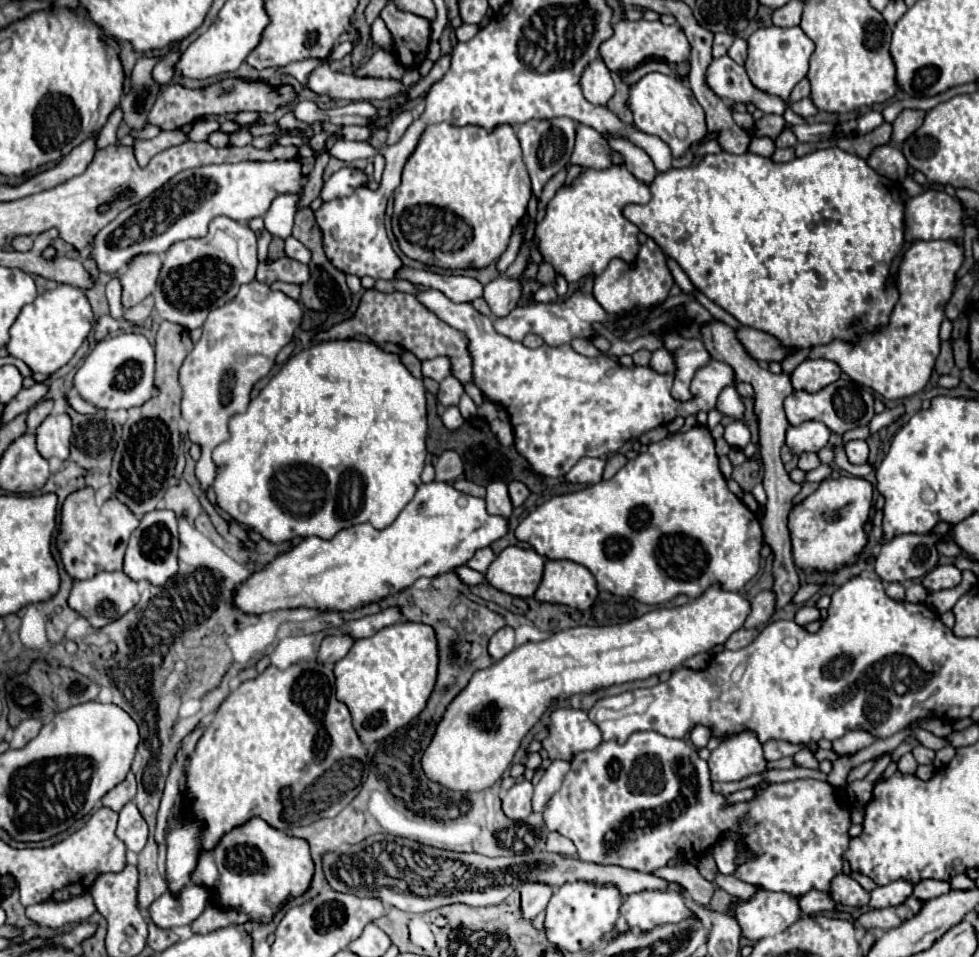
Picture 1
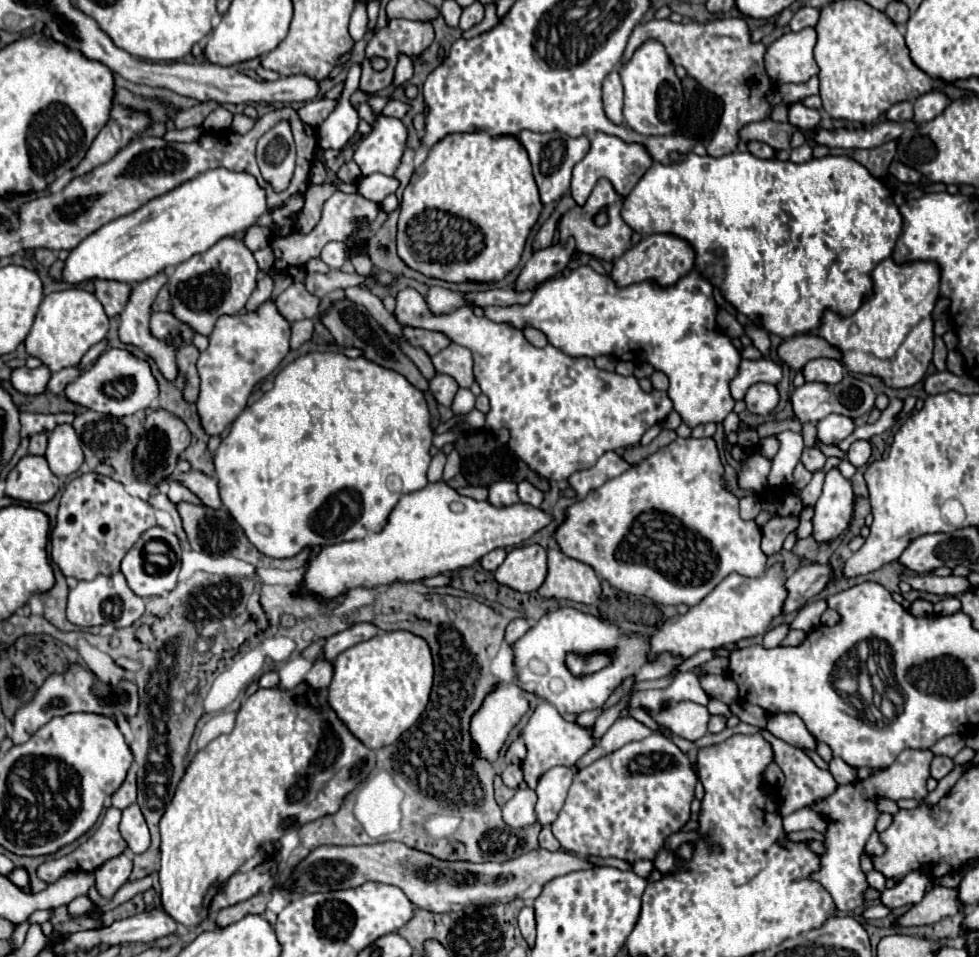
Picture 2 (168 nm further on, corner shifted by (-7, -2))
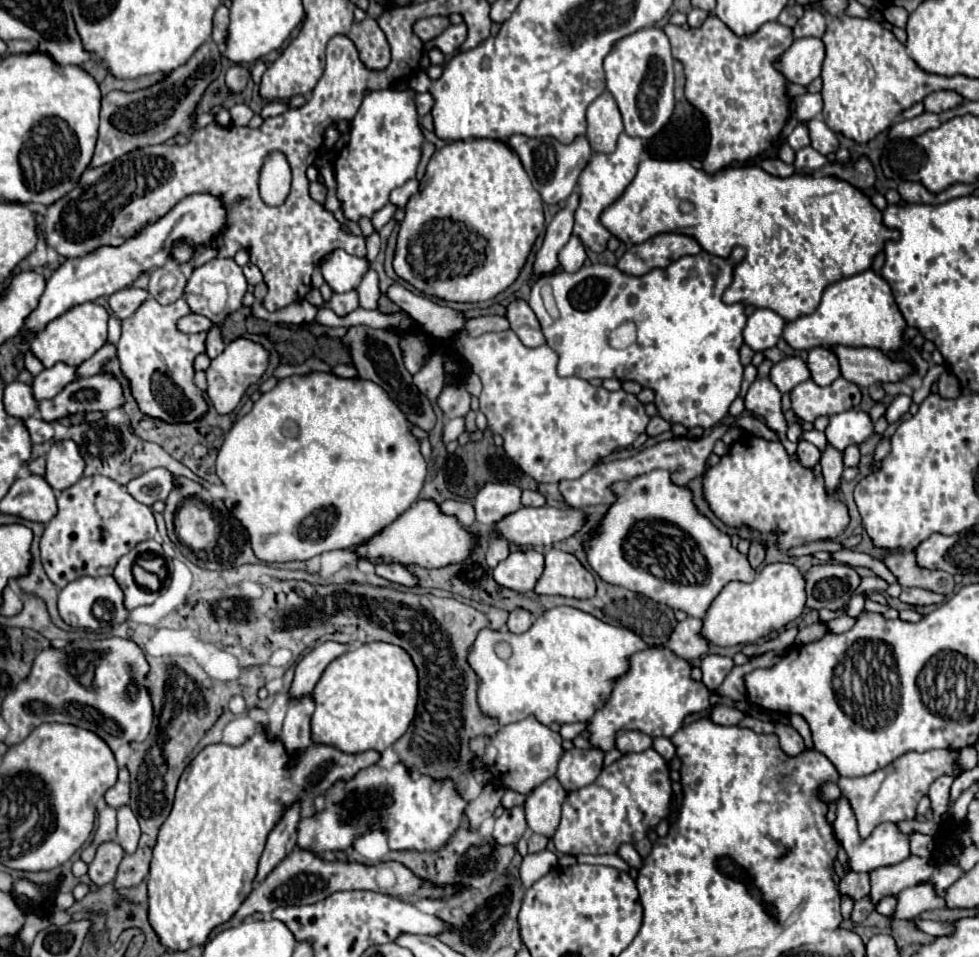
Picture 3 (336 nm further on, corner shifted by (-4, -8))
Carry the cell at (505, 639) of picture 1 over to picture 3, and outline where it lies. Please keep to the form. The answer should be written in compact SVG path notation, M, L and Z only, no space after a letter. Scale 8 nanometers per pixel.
M515 609L509 613L509 621L507 621L507 629L511 633L523 633L531 627L531 617L529 617L529 611L525 609Z

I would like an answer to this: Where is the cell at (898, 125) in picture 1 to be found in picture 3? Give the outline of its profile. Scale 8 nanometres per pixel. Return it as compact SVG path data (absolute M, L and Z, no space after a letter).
M937 91L927 95L923 101L927 113L943 113L943 111L959 107L961 103L963 103L963 97L957 95L955 91Z

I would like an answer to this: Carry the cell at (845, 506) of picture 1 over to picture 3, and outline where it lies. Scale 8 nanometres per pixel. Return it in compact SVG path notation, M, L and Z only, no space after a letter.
M831 445L821 455L821 467L823 467L823 479L825 479L825 491L829 495L837 493L841 485L841 473L843 473L843 457L841 451L835 451Z

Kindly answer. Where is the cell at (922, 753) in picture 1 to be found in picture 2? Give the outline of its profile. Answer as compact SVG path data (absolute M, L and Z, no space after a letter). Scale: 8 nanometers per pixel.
M934 757L934 761L932 761L932 777L936 781L946 777L952 769L954 769L954 759L950 759L950 757Z

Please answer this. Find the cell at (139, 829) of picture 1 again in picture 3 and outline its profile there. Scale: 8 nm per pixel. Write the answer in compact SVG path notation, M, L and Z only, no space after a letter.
M129 807L117 809L117 843L125 849L125 853L135 853L137 843L141 837L141 829L137 823L137 817Z

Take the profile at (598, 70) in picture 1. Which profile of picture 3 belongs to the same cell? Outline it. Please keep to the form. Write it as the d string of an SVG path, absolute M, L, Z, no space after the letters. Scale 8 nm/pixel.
M603 91L587 109L587 139L595 151L611 153L619 133L623 131L623 121L619 107L609 91Z

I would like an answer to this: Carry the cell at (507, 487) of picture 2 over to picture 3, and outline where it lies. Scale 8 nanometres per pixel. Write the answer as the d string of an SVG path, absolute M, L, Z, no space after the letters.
M489 483L475 497L477 521L483 525L493 525L517 509L521 509L521 489L511 483Z

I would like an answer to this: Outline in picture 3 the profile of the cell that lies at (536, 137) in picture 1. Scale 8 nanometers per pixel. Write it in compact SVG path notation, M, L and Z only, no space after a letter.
M513 135L509 139L509 147L519 155L529 179L533 181L533 187L539 191L539 195L545 203L565 201L575 191L577 177L591 159L591 147L589 147L587 137L577 137L573 141L573 145L563 145L553 137L531 139L525 135Z

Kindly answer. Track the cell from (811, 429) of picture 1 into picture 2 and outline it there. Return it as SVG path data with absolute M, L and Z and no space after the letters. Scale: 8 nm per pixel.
M832 413L830 417L824 417L822 421L818 421L818 439L826 445L838 445L854 429L856 429L856 423L852 417L842 417L838 413Z

